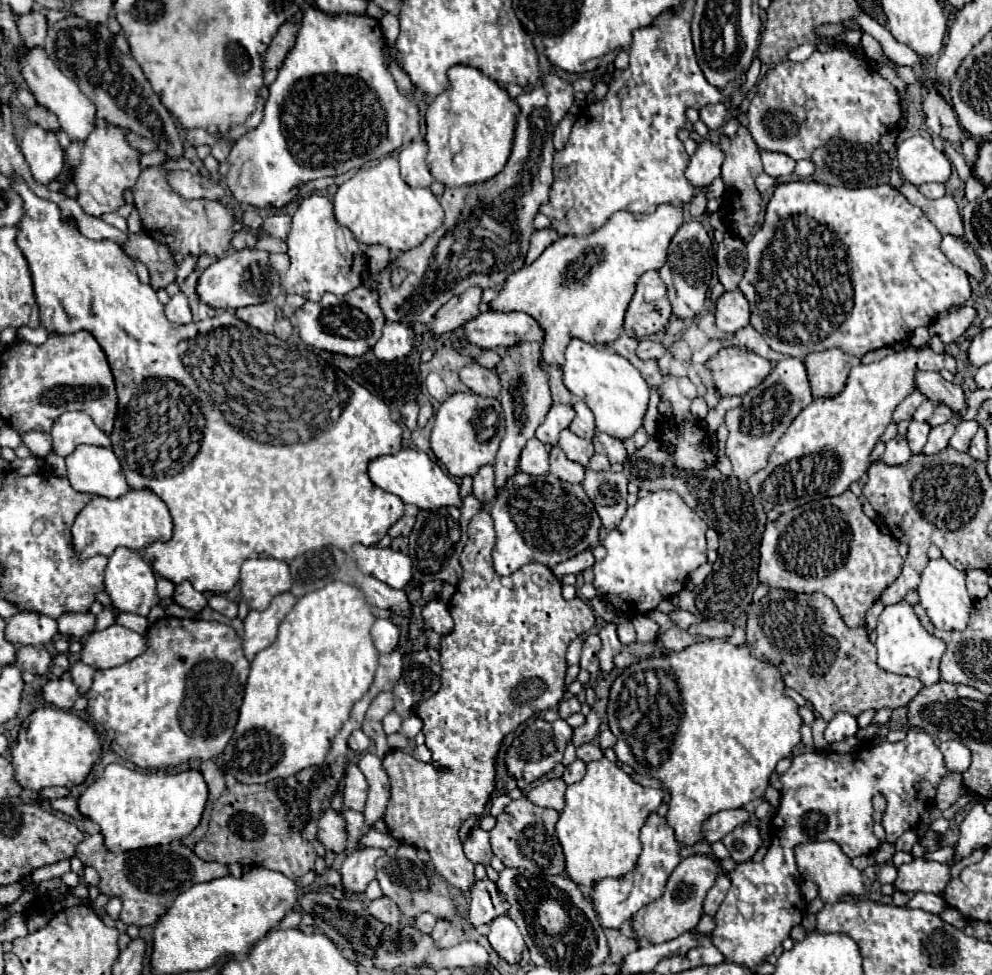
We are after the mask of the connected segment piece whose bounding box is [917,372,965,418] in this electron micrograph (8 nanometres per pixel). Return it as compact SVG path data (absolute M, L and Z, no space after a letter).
M921 372L917 374L917 390L921 390L931 402L945 404L953 410L957 418L965 406L963 388L955 382L947 382L939 372Z

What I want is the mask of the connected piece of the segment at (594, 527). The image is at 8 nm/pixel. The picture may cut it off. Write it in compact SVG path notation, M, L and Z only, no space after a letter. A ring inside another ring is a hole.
M517 470L503 492L495 496L491 516L495 520L497 542L493 550L493 568L507 576L529 562L553 568L599 544L601 518L581 484L569 484L553 474L531 476Z

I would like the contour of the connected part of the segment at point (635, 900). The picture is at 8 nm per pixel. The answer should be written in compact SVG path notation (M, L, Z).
M651 814L647 818L645 826L641 828L641 844L643 844L643 852L639 856L637 866L631 872L627 872L621 878L599 880L597 886L591 892L593 900L597 902L595 908L597 908L599 916L601 916L601 924L605 928L619 928L623 922L631 920L631 916L641 906L647 906L649 902L657 900L663 894L663 890L665 890L667 878L675 870L675 866L681 862L681 858L679 858L681 844L677 842L673 828L659 814Z

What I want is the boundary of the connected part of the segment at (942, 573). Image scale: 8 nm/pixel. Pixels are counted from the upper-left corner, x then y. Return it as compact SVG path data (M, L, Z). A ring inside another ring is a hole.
M945 558L929 560L921 574L921 584L917 592L921 598L921 606L927 610L933 626L937 626L939 630L963 630L967 626L973 602L965 588L965 574L951 566Z

